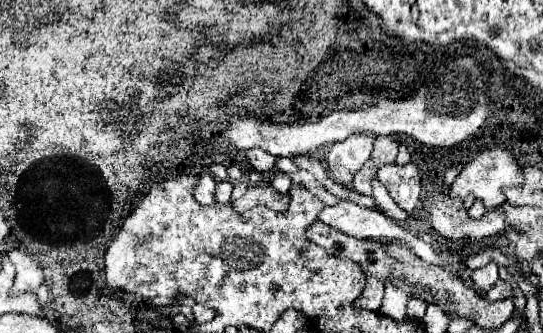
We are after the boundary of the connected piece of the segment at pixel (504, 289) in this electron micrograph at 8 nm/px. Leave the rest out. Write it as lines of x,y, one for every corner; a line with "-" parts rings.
501,279
487,291
487,293
481,293
477,291
481,297
485,297
487,301
497,301
497,299
511,299
511,289
507,283
503,283

